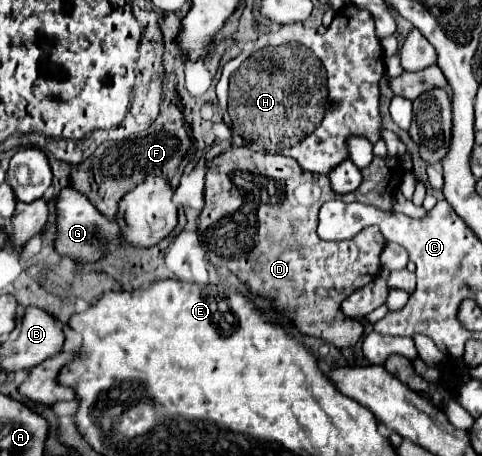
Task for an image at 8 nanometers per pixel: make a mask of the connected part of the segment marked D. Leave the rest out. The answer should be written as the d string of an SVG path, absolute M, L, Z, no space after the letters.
M231 148L219 154L207 168L205 180L205 210L199 216L199 234L213 266L229 268L253 294L271 298L275 308L295 322L295 326L309 336L323 338L335 348L355 348L363 336L363 324L345 316L339 308L341 302L355 290L375 280L381 272L379 254L385 246L381 230L369 226L355 238L345 242L325 242L317 236L317 212L327 200L363 202L385 212L393 212L391 196L401 184L401 164L397 158L375 158L369 168L363 168L363 184L349 194L321 190L321 176L305 172L293 158L279 154L253 152L249 148Z

